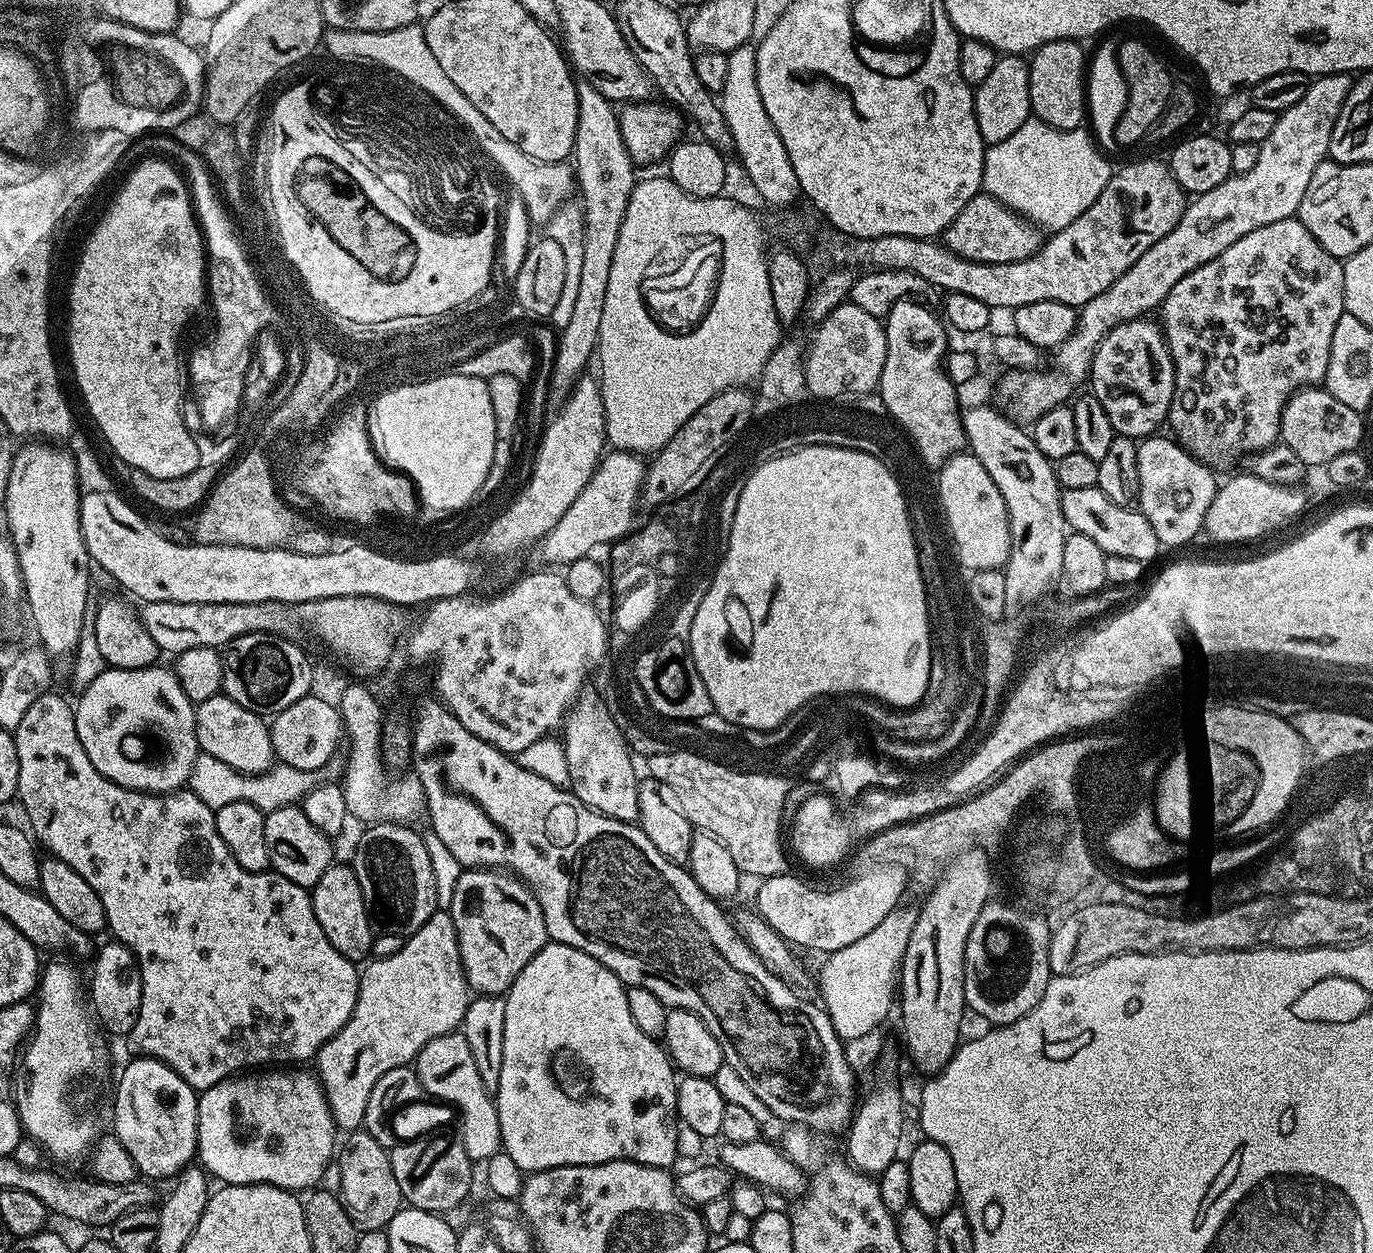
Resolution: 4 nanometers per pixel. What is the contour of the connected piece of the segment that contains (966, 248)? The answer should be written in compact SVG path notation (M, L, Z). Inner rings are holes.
M981 194L970 198L970 202L962 206L962 214L958 214L958 218L954 218L954 222L950 222L942 234L942 243L945 248L967 260L983 264L1005 264L1030 258L1039 251L1042 232L1012 208L990 195Z

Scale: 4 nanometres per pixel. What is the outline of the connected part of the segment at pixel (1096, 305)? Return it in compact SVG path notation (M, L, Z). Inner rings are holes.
M1346 72L1313 79L1299 102L1294 102L1290 110L1277 115L1274 130L1270 130L1270 138L1266 138L1259 144L1258 166L1254 166L1254 170L1227 176L1218 186L1214 186L1214 190L1199 193L1193 199L1196 201L1193 204L1191 201L1185 207L1178 226L1174 226L1174 230L1170 230L1166 238L1158 238L1158 242L1154 242L1154 246L1150 246L1150 250L1146 250L1146 254L1142 254L1142 258L1138 258L1138 262L1134 262L1134 266L1130 266L1130 270L1126 270L1126 274L1118 278L1118 282L1102 290L1098 298L1090 298L1090 302L1086 302L1083 308L1079 309L1074 334L1070 334L1070 338L1066 338L1066 342L1062 342L1060 347L1055 349L1053 368L1008 370L1003 373L1005 376L1000 380L1001 405L999 404L999 407L1021 425L1035 424L1038 418L1042 418L1042 414L1046 414L1046 410L1054 410L1054 406L1065 403L1077 391L1075 390L1076 383L1083 376L1085 379L1089 375L1092 359L1102 338L1106 338L1106 334L1114 330L1114 326L1147 317L1151 313L1148 312L1151 308L1152 311L1159 309L1166 294L1170 294L1170 290L1174 290L1174 286L1178 286L1178 282L1182 282L1186 274L1218 258L1218 254L1222 254L1226 246L1234 246L1234 242L1250 234L1250 230L1258 230L1258 226L1270 226L1270 222L1293 219L1300 211L1302 194L1306 194L1306 186L1310 186L1310 178L1314 178L1314 170L1318 170L1318 166L1329 159L1330 134L1334 134L1334 122L1338 122L1338 114L1350 94L1352 82L1353 77Z

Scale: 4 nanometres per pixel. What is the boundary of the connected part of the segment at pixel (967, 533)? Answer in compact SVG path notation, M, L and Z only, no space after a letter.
M961 454L945 468L943 477L945 507L952 519L960 544L964 568L978 570L1003 569L1011 550L1011 534L1006 514L1006 502L994 486L994 478L986 474L986 466L970 454Z

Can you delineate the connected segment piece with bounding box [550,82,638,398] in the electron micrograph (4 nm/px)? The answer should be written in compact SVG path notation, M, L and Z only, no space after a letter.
M591 82L577 83L576 97L578 98L578 126L574 149L574 180L578 185L578 196L581 196L579 199L582 201L584 241L582 242L582 275L578 281L578 295L574 302L573 316L570 322L566 322L564 328L559 329L556 357L552 360L550 388L555 395L557 392L557 397L560 398L567 396L572 387L580 381L580 377L589 371L588 363L591 360L593 363L600 347L602 309L606 307L606 285L610 282L610 266L614 263L614 250L618 247L618 234L626 218L626 206L638 183L637 165L632 163L630 154L626 150L626 142L622 142L617 105L607 100Z

